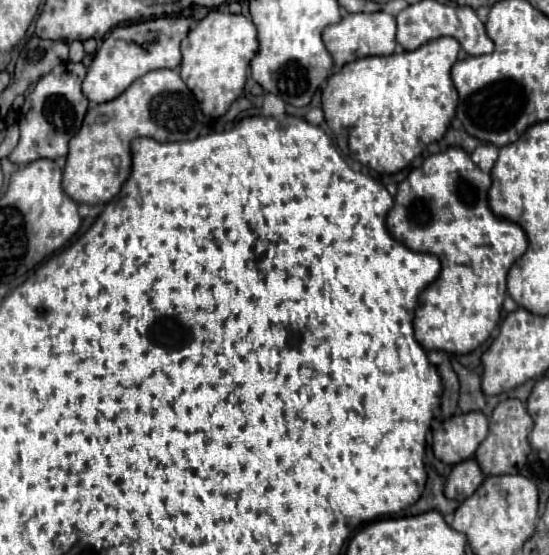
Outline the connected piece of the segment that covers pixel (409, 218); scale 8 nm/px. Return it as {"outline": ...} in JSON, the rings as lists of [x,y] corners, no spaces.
{"outline":[[[449,148],[447,152],[429,156],[399,184],[395,206],[387,216],[389,232],[393,238],[415,252],[435,254],[443,266],[433,286],[427,286],[421,292],[413,318],[415,338],[425,350],[469,354],[491,336],[501,320],[501,308],[507,296],[507,272],[513,262],[527,250],[527,236],[519,224],[499,218],[491,212],[487,204],[489,186],[491,176],[485,174],[463,148]]]}

